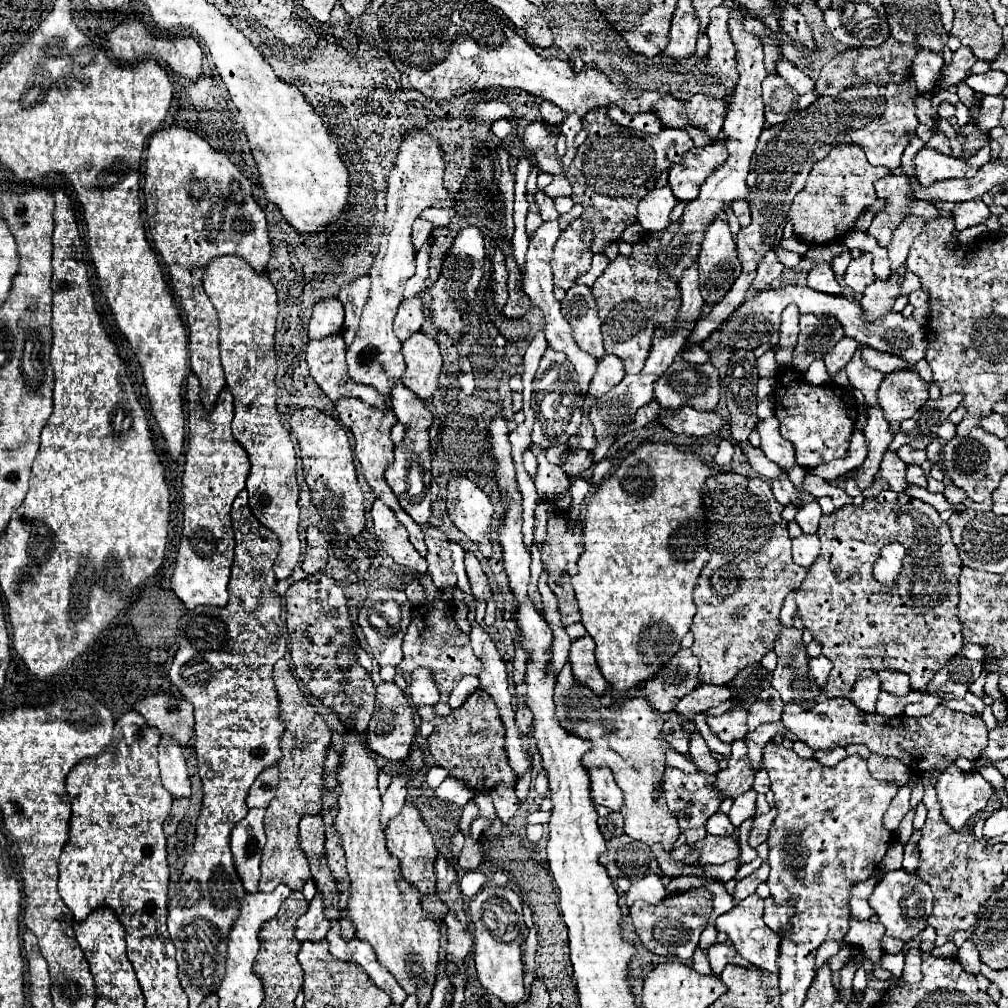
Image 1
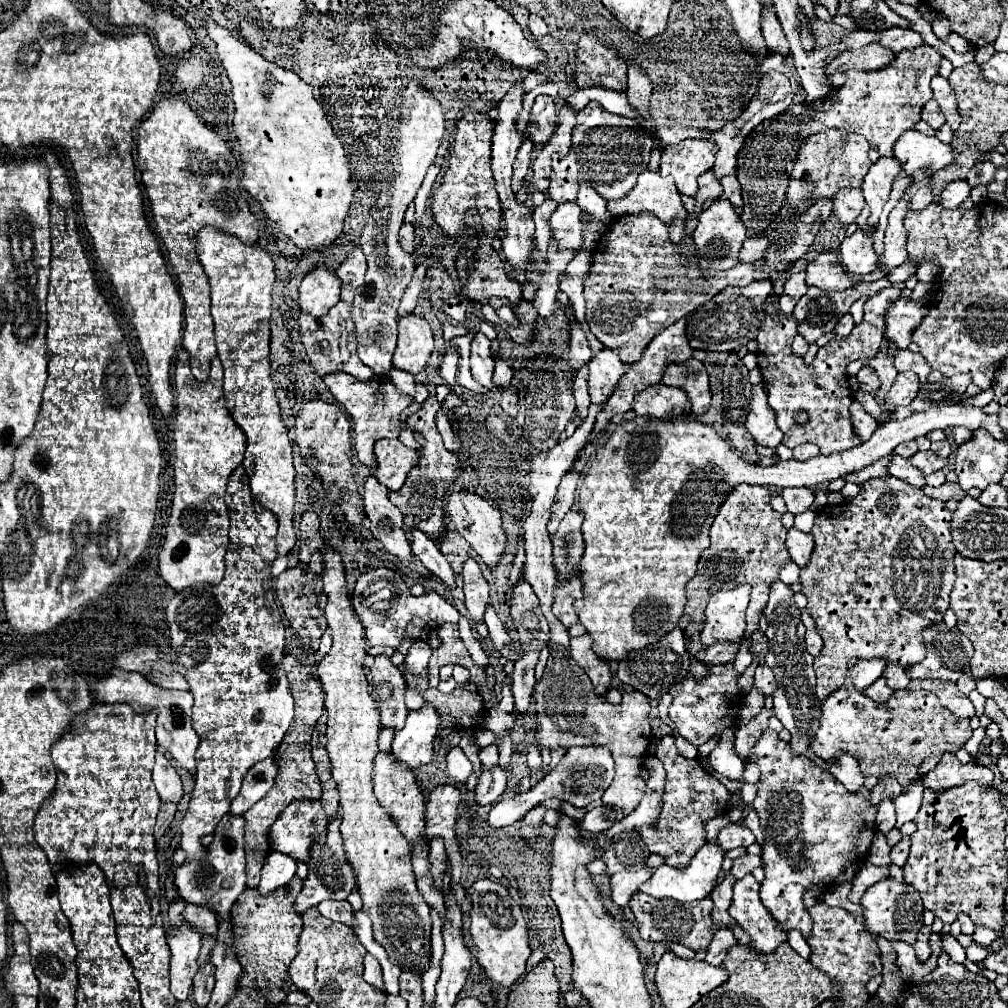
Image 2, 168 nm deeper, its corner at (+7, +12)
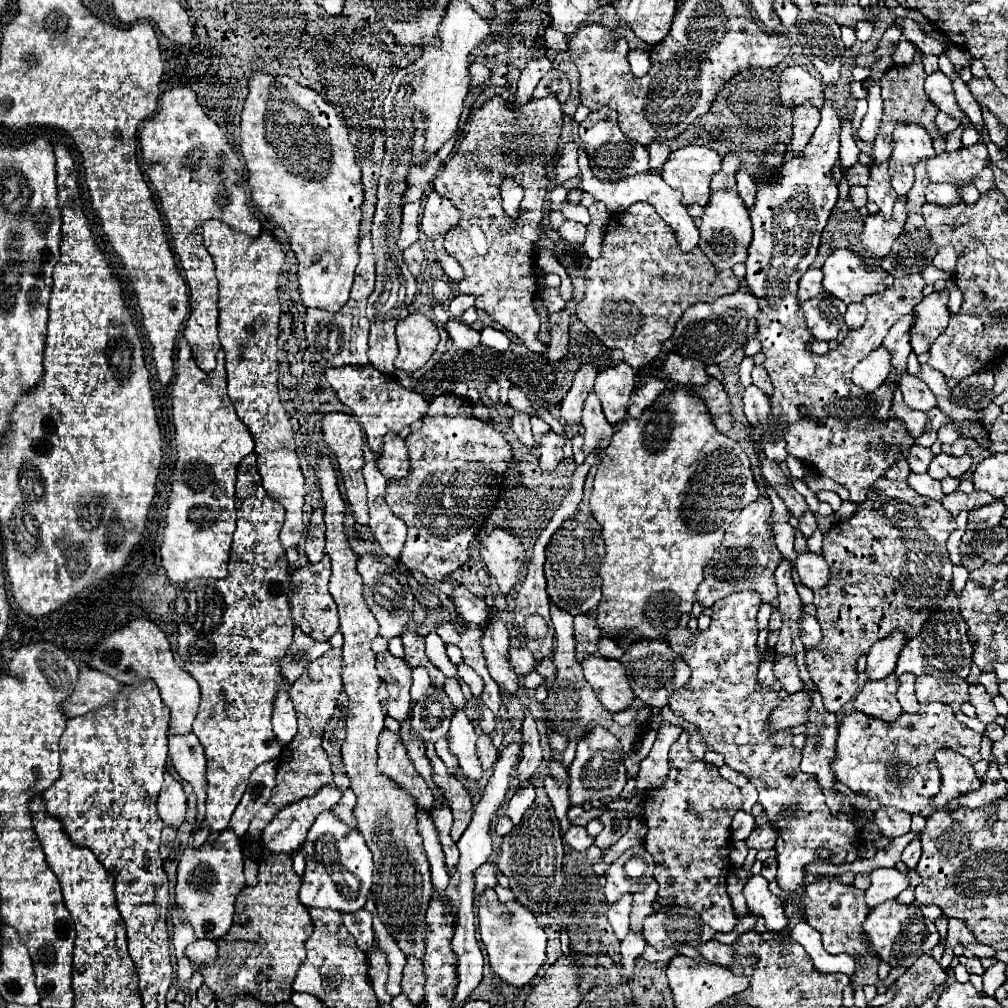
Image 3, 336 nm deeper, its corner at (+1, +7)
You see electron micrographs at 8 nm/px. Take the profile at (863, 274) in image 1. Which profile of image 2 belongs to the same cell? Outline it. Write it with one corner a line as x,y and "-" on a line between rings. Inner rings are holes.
858,229
850,237
842,241
840,257
848,273
852,275
866,275
878,267
878,255
874,253
874,237

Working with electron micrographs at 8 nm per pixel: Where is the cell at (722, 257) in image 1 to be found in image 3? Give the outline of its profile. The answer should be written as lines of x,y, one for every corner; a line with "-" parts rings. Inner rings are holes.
734,190
712,192
706,212
702,216
700,242
698,242
700,250
708,256
708,260
718,270
726,270
726,268
732,268
734,264
746,260
750,242
752,242
752,224
748,218
748,208
744,206
744,202
740,202
740,196
736,196

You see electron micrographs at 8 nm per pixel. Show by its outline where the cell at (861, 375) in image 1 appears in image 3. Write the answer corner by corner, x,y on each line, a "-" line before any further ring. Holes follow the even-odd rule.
886,382
886,384
892,388
892,408
890,408
890,414
894,418
898,418
900,422
904,422
904,426
906,426
906,430
908,430
908,434
912,438
918,438
924,432
924,426
926,426
926,420
928,420
926,414
904,406
900,388
894,382

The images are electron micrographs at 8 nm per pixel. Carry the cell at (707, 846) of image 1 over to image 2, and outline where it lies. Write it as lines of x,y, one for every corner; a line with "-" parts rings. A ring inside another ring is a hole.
734,823
734,825
728,825
724,827
720,833
718,833
718,845
722,851
728,851
728,849
734,849
734,847
748,847
756,843
756,837
754,833
744,827
742,823

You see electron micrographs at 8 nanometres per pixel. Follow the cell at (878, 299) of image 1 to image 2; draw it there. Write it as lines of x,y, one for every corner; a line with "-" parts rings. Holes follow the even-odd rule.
904,195
898,205
892,209
888,217
888,227
884,235
884,259
888,261
886,271
902,265
906,261
906,229
904,229
904,217
908,213
908,203
910,197

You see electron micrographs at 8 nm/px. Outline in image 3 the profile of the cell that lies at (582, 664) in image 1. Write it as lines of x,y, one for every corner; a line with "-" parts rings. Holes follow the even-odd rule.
588,654
582,662
584,676
594,688
602,706
610,712
620,712
634,702
632,688
626,682
624,664
620,660
610,660
600,654

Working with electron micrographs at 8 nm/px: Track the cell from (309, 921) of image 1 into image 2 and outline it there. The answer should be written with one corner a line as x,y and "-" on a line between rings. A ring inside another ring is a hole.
316,843
314,847
310,847
310,859
312,861
308,863
308,877
304,879
302,891
294,903
294,909
298,913
304,913
310,907
318,907
324,899
346,899
356,887
354,869
348,863
338,863
328,845

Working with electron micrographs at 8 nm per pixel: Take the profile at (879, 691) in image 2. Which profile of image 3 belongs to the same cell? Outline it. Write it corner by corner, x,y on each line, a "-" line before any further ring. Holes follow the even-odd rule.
894,674
876,682
866,682
862,692
856,696
854,706
864,714
874,714
874,718
884,718
892,722
902,712
896,700
896,690
898,690
898,678

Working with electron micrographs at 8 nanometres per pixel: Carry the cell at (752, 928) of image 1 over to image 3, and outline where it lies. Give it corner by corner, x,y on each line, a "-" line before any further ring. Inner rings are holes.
750,876
744,886
744,898
748,906
748,914
756,918
764,918
768,932
782,932
788,924
784,914
784,904
778,896
768,890
768,880
764,876

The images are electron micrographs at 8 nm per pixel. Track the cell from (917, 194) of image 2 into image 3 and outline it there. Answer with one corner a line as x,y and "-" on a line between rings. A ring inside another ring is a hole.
974,144
970,148
960,148
952,154
944,152
936,158
926,160
928,178
932,182
952,182
958,178
972,178
982,168
992,168
988,150
984,144

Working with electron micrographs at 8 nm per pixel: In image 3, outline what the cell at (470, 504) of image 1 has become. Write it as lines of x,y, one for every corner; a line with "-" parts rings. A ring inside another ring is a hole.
494,528
480,540
480,556
488,566
488,574
498,582
502,594
508,594
518,582
526,558
520,540
504,528

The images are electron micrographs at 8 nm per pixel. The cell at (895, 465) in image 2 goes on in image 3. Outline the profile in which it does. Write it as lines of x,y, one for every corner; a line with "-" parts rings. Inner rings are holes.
910,472
908,474
908,486
914,488
918,494
928,496
932,500
942,500
942,496
944,496
944,492
940,490
940,482
930,478
928,474
914,474
914,472

